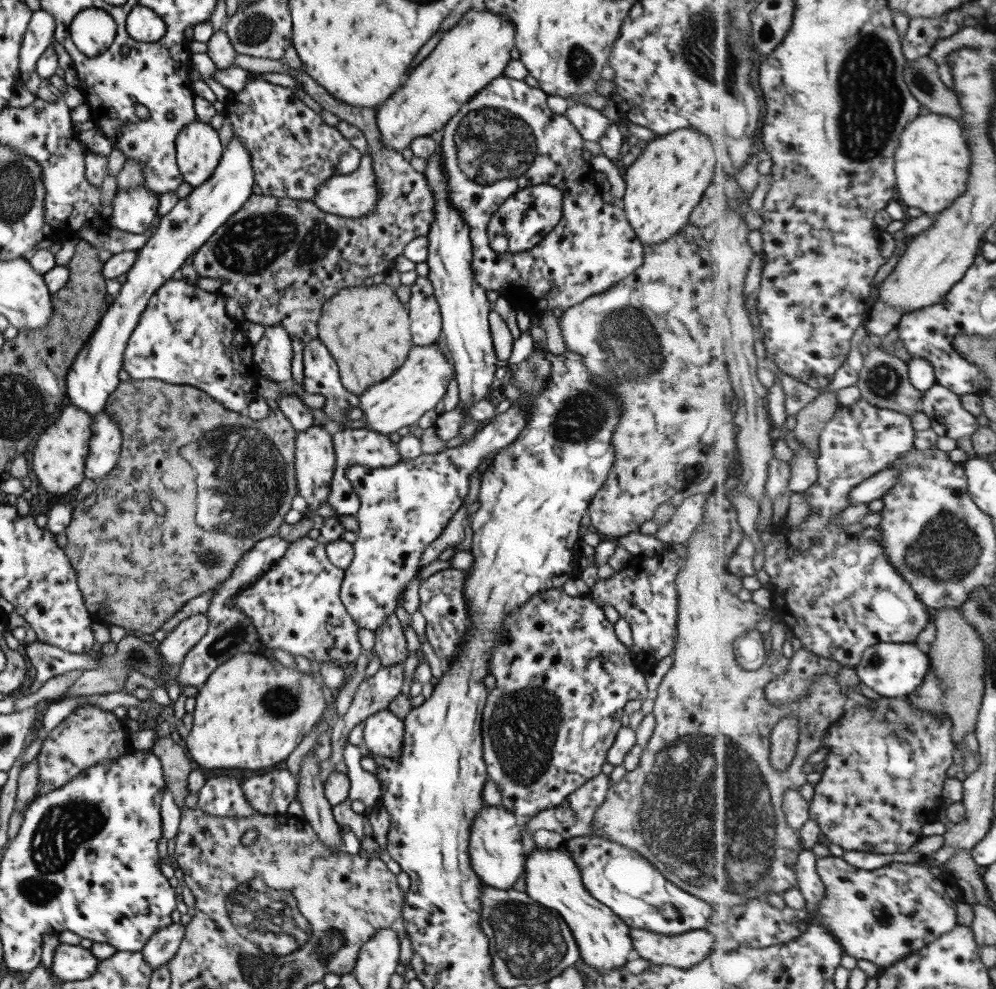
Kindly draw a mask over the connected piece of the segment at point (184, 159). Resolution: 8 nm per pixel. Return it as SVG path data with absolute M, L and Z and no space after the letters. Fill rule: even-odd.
M197 119L179 129L174 145L178 171L191 188L211 176L224 149L217 131Z

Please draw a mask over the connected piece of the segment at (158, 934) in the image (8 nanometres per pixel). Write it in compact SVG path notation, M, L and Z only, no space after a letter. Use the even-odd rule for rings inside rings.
M170 923L166 927L159 928L149 937L140 951L143 961L151 970L157 970L159 966L167 966L167 962L177 952L183 935L184 926L181 923Z

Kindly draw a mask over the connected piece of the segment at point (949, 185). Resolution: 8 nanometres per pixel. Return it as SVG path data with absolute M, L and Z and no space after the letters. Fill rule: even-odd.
M929 113L919 116L903 131L895 155L898 194L907 207L919 208L935 215L947 210L969 187L973 153L962 124L948 115Z

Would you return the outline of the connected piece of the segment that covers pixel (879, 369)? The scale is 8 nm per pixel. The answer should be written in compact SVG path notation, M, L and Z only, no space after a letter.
M874 348L866 351L865 364L857 384L861 398L879 408L890 408L913 416L924 410L924 392L920 391L910 379L909 362L894 356L892 352Z

